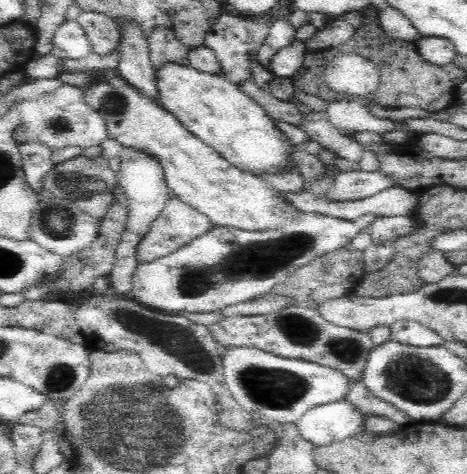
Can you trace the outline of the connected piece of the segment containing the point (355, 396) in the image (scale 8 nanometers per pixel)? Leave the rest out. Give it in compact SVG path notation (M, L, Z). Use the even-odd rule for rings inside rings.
M363 380L356 382L354 389L351 390L351 393L347 394L347 398L355 402L360 411L368 414L368 416L380 416L401 427L414 422L408 414L396 408L391 402L386 402L386 400L378 398L378 395L372 392Z

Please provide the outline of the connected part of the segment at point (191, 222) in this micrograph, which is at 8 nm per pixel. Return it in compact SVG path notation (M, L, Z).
M173 197L139 244L138 263L172 254L214 227L210 217Z

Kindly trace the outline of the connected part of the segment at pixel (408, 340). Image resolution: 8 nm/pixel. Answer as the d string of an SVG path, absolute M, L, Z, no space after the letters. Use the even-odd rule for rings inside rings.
M396 320L389 325L390 339L414 346L442 346L443 338L429 326L416 320Z

